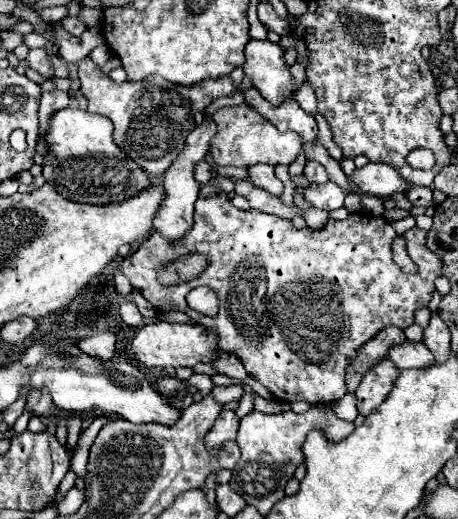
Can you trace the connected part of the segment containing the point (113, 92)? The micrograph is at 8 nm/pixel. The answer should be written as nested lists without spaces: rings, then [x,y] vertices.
[[[86,57],[78,66],[82,93],[88,99],[88,111],[100,113],[114,123],[114,143],[132,157],[148,175],[162,175],[184,149],[188,133],[194,129],[194,113],[210,105],[212,99],[234,93],[230,77],[200,81],[196,85],[172,85],[162,77],[144,77],[142,81],[114,83],[98,65]]]

